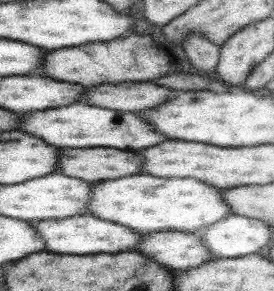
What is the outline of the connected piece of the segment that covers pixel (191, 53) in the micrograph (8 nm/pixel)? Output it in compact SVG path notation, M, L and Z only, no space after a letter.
M197 33L187 34L180 43L187 61L201 71L213 71L218 62L220 46Z

